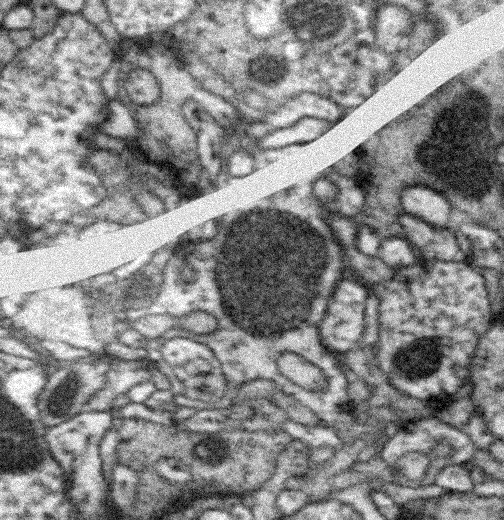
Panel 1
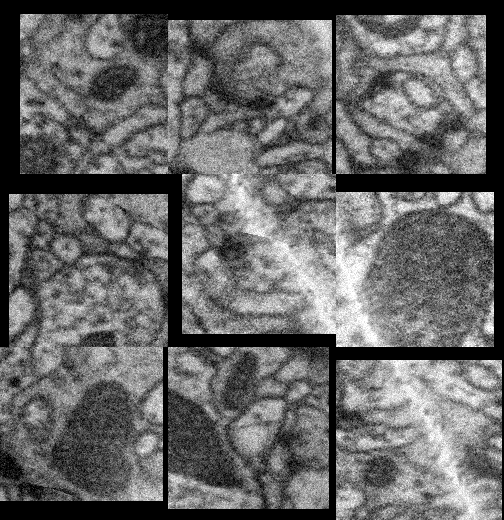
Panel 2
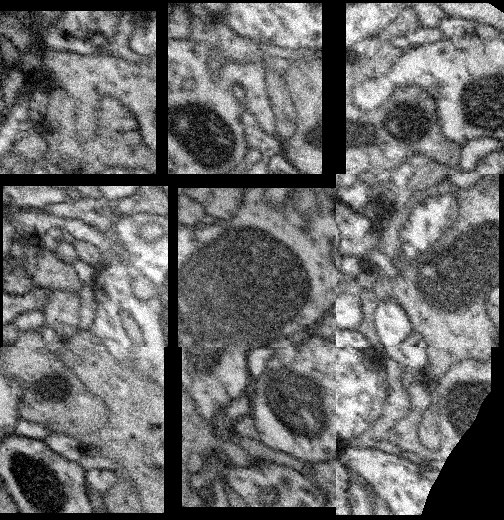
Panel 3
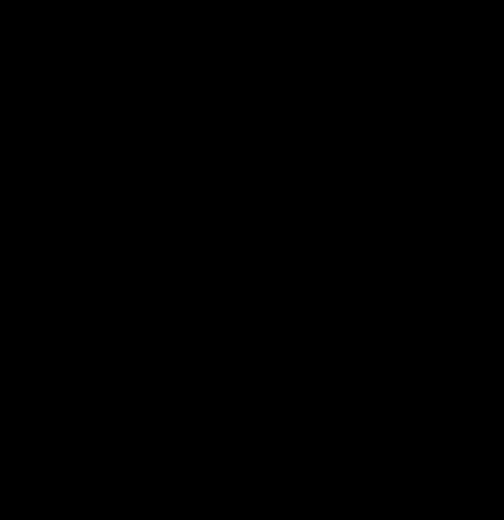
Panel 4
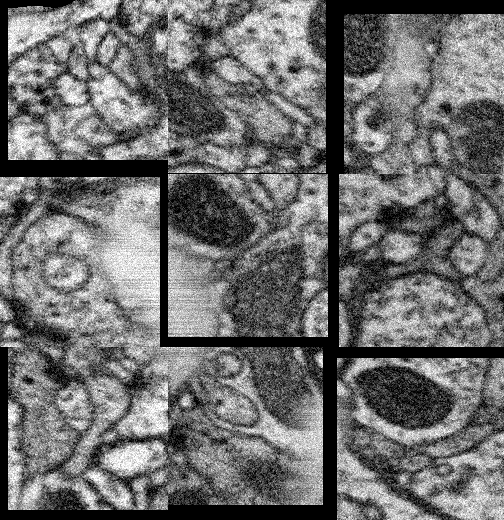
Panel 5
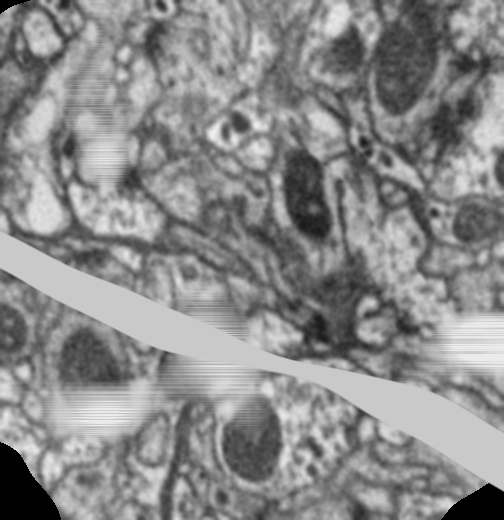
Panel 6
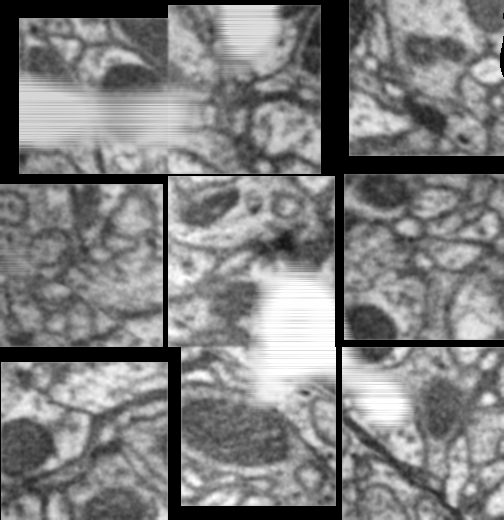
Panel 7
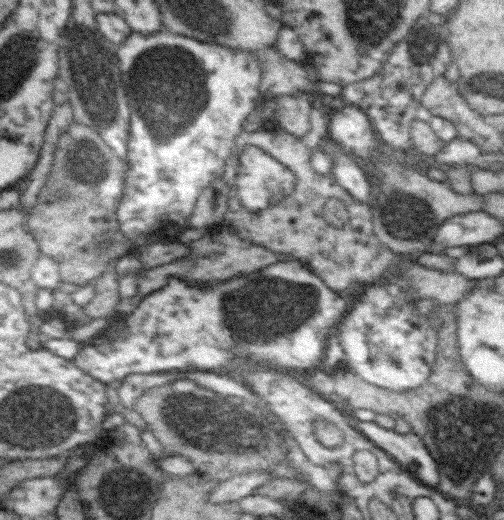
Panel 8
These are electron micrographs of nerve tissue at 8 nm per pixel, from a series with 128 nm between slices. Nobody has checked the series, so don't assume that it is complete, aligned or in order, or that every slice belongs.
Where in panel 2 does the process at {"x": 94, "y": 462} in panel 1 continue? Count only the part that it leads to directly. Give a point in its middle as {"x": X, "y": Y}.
{"x": 253, "y": 435}

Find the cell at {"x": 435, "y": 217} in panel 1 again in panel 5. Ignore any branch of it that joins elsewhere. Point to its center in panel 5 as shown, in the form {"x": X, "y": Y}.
{"x": 470, "y": 253}

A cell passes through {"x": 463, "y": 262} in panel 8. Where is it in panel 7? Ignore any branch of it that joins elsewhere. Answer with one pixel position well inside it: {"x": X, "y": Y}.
{"x": 484, "y": 230}

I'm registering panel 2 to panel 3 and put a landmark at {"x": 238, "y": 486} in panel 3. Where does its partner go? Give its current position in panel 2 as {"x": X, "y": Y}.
{"x": 376, "y": 115}

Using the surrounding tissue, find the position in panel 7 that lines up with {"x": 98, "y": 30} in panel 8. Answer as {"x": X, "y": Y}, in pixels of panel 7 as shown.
{"x": 61, "y": 55}

